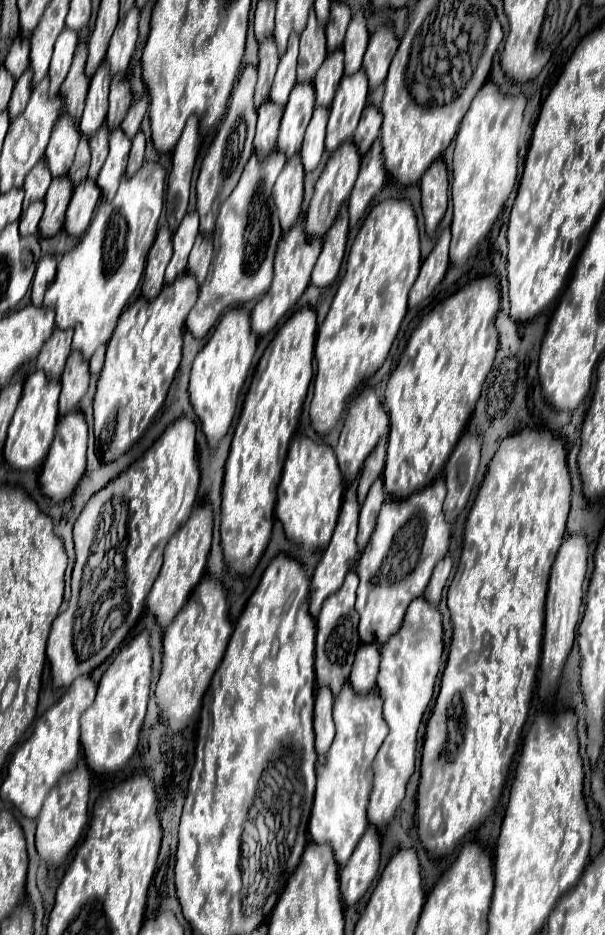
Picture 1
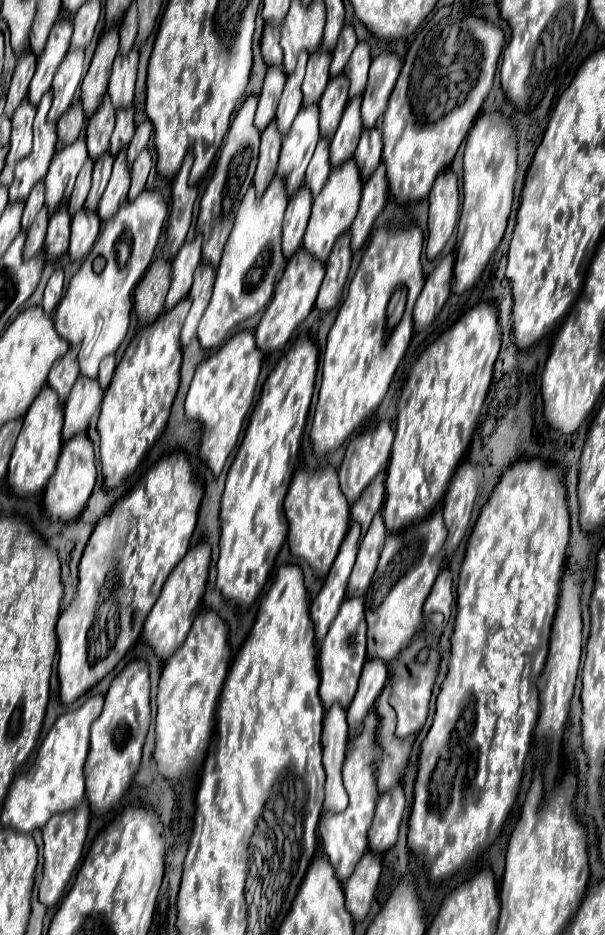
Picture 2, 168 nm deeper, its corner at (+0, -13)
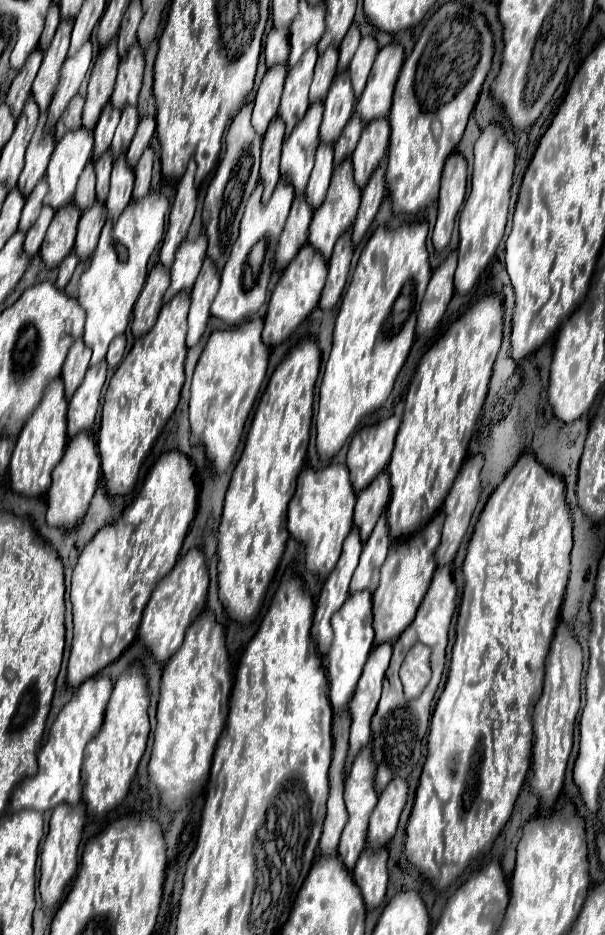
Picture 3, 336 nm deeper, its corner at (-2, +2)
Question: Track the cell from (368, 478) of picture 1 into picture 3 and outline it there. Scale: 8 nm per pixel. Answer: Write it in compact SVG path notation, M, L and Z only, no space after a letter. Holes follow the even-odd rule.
M380 472L368 488L358 494L356 508L354 508L354 524L360 528L362 542L368 540L378 516L384 512L390 498L390 480L388 472Z

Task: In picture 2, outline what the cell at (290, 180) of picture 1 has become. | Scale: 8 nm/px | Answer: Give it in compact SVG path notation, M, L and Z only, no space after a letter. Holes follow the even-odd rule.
M302 187L294 197L290 197L282 229L282 251L286 259L290 259L302 247L304 231L310 219L310 207L312 207L312 195L306 187Z

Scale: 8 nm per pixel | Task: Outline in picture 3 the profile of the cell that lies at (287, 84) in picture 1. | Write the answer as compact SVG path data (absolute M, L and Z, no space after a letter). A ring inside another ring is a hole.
M310 46L302 54L302 60L294 68L288 70L280 110L278 110L278 116L286 124L286 132L290 132L298 124L298 120L302 120L302 116L306 114L306 108L310 104L308 102L308 88L310 88L316 58L318 58L316 46Z

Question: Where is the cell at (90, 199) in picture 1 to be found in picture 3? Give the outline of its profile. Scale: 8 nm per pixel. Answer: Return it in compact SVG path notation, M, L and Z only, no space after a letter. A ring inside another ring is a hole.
M96 200L90 208L86 208L86 210L82 212L80 222L78 222L76 244L74 244L74 252L76 252L82 260L90 258L90 254L94 252L104 222L106 222L106 208L104 208L104 204L98 202L98 200Z

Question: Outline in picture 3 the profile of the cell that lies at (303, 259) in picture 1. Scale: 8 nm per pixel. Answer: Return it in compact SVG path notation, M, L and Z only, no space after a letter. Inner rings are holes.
M304 244L300 248L300 252L296 254L296 258L282 272L282 276L270 296L268 312L264 318L264 332L262 332L262 342L266 346L278 346L280 342L284 342L296 330L296 326L316 308L316 304L320 300L320 292L326 282L326 272L328 272L328 268L326 268L322 254L318 250L314 250L310 244Z

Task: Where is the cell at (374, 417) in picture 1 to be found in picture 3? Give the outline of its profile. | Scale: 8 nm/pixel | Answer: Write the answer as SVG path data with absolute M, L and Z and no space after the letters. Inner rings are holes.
M390 416L376 426L362 428L350 442L346 466L350 470L350 482L356 492L366 488L378 472L390 462L394 438L400 428L400 418Z

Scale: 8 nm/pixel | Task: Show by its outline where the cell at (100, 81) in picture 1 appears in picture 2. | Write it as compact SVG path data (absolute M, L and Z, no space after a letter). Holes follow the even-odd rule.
M108 95L104 97L102 105L98 107L98 111L88 119L88 127L86 127L86 143L88 143L88 153L90 159L96 161L100 159L100 155L104 155L110 147L110 135L114 129L114 107L108 99Z

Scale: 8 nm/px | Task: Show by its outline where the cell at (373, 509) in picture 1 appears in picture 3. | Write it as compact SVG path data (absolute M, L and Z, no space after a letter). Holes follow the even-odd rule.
M382 514L378 518L368 542L362 548L358 568L356 568L356 572L352 576L352 582L350 582L350 592L360 592L360 590L374 592L378 588L380 566L386 558L390 542L392 542L392 538L390 538L388 522L386 522L386 516Z

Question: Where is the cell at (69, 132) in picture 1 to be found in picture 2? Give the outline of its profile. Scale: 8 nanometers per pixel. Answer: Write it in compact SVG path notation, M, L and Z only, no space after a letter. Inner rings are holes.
M84 133L68 147L58 151L52 157L48 175L46 175L46 209L54 213L58 207L70 201L78 171L82 169L84 161L88 159L86 139Z

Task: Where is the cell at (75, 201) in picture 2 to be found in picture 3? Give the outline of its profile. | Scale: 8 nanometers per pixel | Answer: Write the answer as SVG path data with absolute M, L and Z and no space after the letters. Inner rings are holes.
M92 160L86 164L80 180L78 180L78 186L76 186L76 194L74 194L74 204L78 204L80 210L86 210L94 200L96 200L96 194L94 194L94 182L96 182L96 176L94 176L94 168L92 168Z

